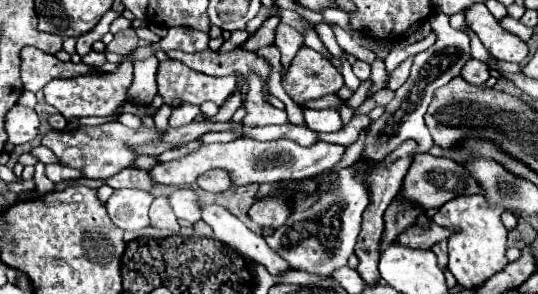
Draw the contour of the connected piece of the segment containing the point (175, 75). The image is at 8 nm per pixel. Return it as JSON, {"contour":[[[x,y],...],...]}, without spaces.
{"contour":[[[165,60],[159,62],[157,68],[157,92],[163,98],[163,102],[171,108],[179,108],[183,104],[203,104],[203,102],[213,102],[217,104],[217,108],[221,108],[227,98],[235,92],[237,88],[237,74],[229,74],[229,76],[207,76],[201,72],[195,72],[191,68],[187,68],[183,62],[179,60]]]}

